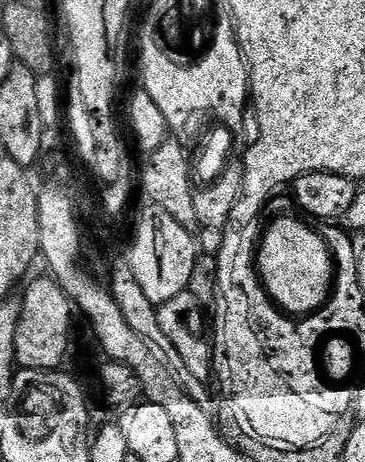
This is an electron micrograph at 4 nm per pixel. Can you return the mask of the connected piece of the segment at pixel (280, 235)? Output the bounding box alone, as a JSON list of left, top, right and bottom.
[256,216,332,310]

